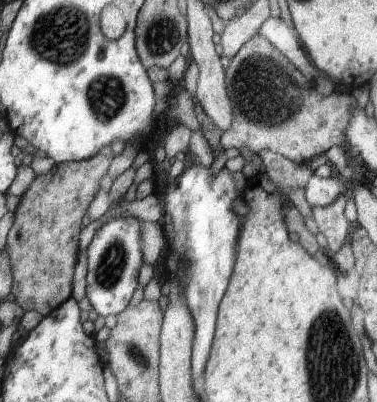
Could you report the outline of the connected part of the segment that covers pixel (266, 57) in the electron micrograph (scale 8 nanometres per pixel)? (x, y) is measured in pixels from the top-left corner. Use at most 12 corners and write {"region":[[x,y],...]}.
{"region":[[262,35],[224,69],[222,149],[300,165],[346,141],[357,106]]}

